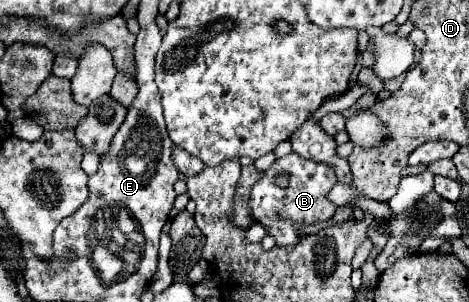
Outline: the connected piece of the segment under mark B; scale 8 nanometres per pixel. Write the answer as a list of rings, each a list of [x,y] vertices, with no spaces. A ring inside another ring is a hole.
[[[290,153],[286,157],[276,159],[276,163],[252,187],[252,193],[250,193],[252,215],[258,223],[268,227],[268,235],[272,235],[276,239],[276,245],[292,249],[300,239],[300,233],[294,227],[296,223],[304,223],[304,225],[322,223],[322,221],[332,219],[332,215],[336,213],[336,205],[332,201],[328,201],[328,197],[326,197],[326,193],[334,185],[336,185],[336,173],[330,165]],[[284,173],[290,177],[290,185],[286,189],[276,185],[276,177],[284,175]]]

